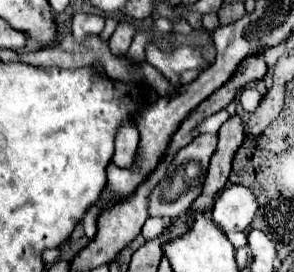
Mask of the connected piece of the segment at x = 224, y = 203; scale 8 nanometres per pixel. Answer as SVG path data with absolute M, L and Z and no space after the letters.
M230 185L214 201L212 217L224 231L244 231L256 213L256 197L248 187Z

